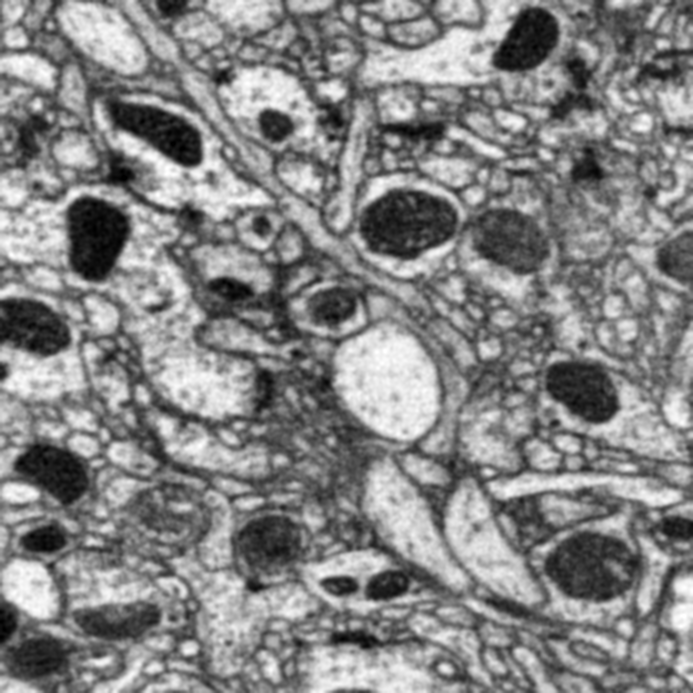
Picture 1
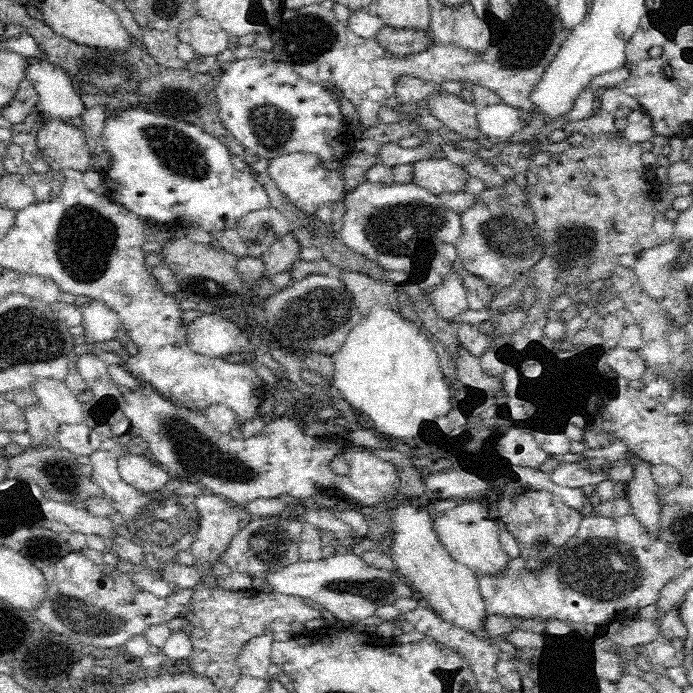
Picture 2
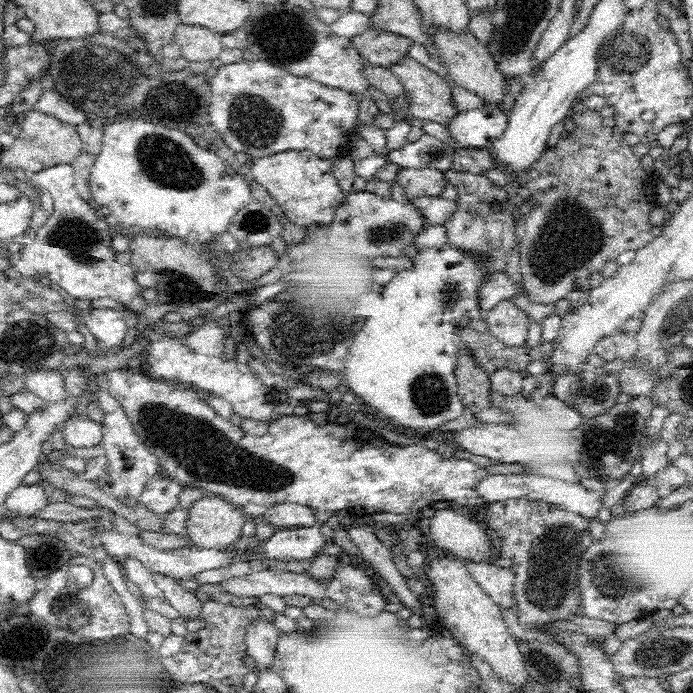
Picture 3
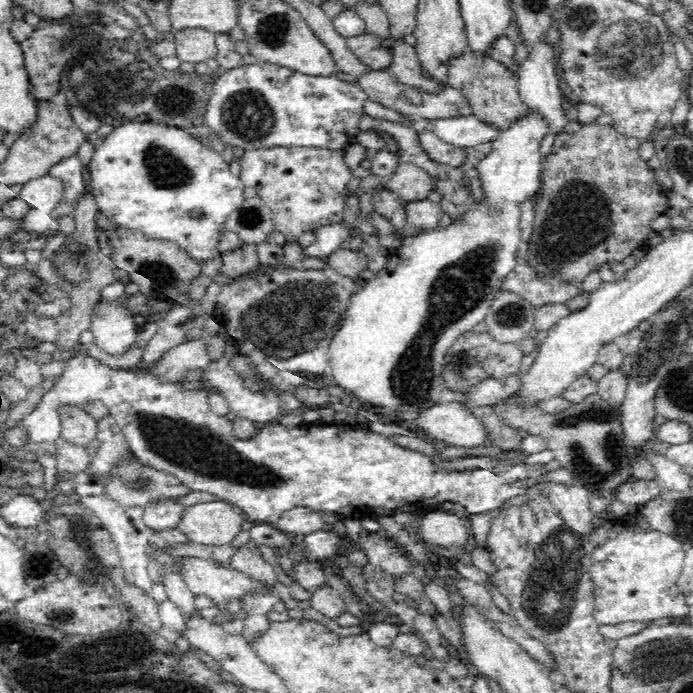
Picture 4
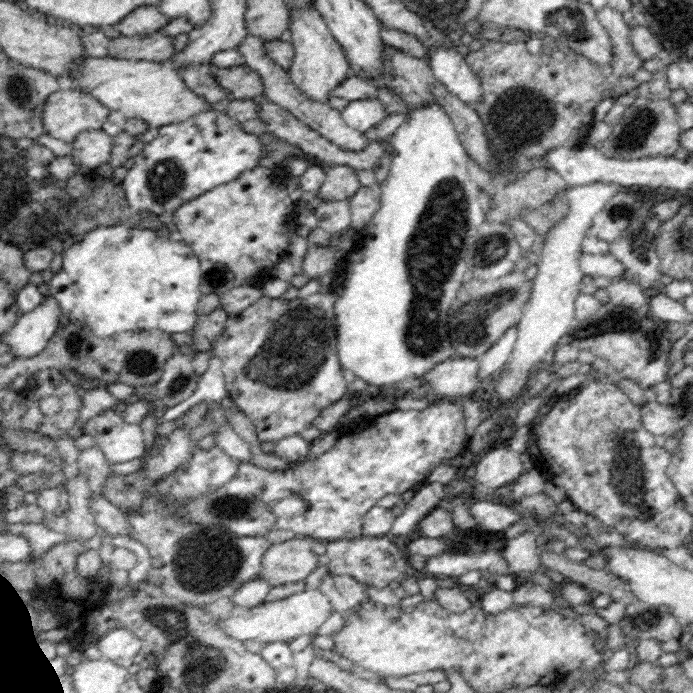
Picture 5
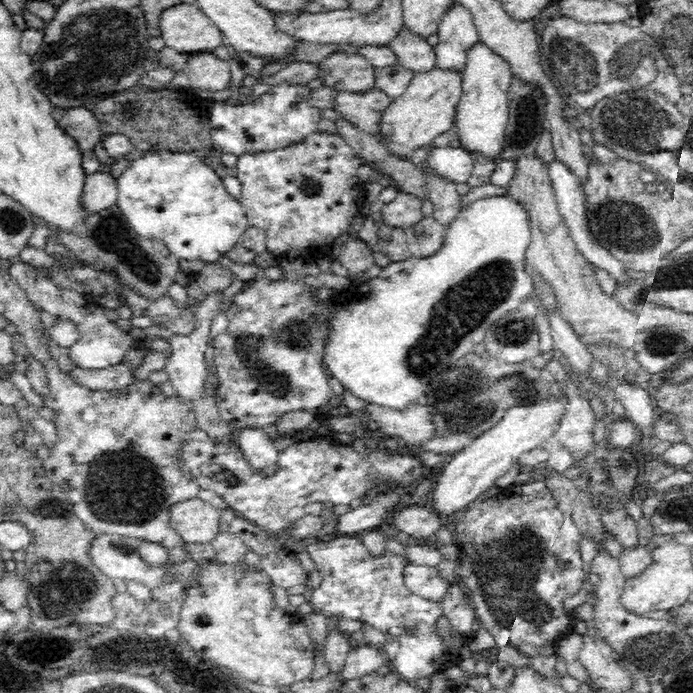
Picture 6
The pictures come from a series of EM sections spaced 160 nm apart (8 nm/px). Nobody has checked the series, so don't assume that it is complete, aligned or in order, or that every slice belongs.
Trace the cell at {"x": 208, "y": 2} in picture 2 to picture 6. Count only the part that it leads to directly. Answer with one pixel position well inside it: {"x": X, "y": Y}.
{"x": 184, "y": 26}

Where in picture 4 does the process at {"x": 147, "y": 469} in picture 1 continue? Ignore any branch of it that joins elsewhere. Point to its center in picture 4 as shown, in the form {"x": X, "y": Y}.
{"x": 165, "y": 514}

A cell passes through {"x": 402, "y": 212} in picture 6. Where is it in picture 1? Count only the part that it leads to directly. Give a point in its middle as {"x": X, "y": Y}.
{"x": 456, "y": 173}

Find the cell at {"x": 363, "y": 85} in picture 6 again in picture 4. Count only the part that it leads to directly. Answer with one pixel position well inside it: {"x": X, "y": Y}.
{"x": 375, "y": 54}

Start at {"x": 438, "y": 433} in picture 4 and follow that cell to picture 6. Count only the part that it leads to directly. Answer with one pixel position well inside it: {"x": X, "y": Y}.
{"x": 414, "y": 424}

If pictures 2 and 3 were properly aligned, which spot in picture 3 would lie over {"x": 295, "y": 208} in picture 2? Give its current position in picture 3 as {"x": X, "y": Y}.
{"x": 286, "y": 206}

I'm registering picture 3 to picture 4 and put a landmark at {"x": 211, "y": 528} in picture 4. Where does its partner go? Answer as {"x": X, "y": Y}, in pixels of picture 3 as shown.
{"x": 211, "y": 525}

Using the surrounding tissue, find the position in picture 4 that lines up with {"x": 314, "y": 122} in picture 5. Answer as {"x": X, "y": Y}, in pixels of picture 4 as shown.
{"x": 406, "y": 125}

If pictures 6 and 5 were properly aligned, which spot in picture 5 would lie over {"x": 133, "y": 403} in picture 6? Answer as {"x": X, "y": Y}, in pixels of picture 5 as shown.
{"x": 178, "y": 482}

